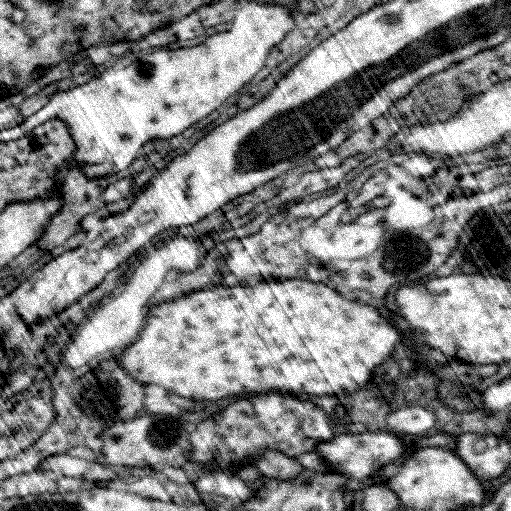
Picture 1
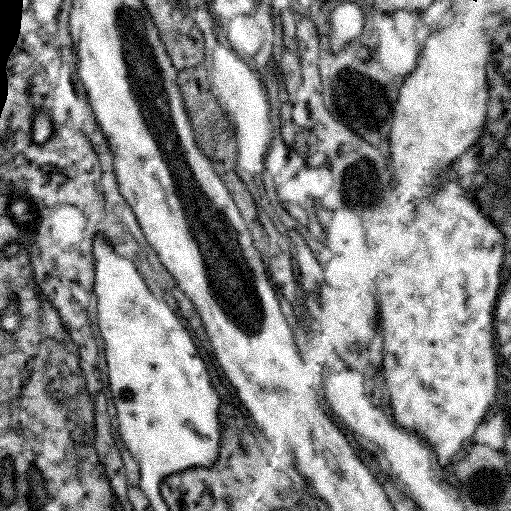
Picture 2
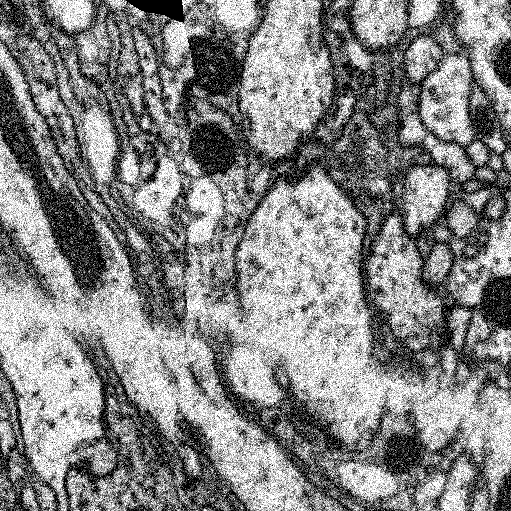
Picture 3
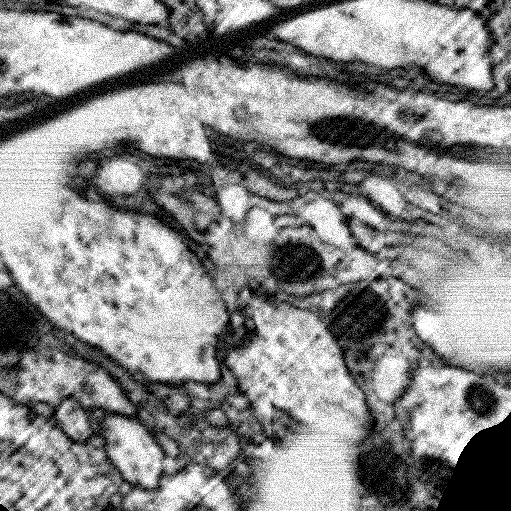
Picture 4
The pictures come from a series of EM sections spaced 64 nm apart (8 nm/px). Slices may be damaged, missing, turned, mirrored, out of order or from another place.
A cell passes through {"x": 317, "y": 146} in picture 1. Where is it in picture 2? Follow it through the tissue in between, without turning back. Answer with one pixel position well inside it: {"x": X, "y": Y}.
{"x": 186, "y": 212}

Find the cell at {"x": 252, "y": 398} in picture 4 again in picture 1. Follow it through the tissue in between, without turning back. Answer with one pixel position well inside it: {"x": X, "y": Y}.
{"x": 478, "y": 319}

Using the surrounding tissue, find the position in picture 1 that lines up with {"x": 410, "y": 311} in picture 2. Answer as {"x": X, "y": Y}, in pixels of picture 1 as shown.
{"x": 263, "y": 308}

